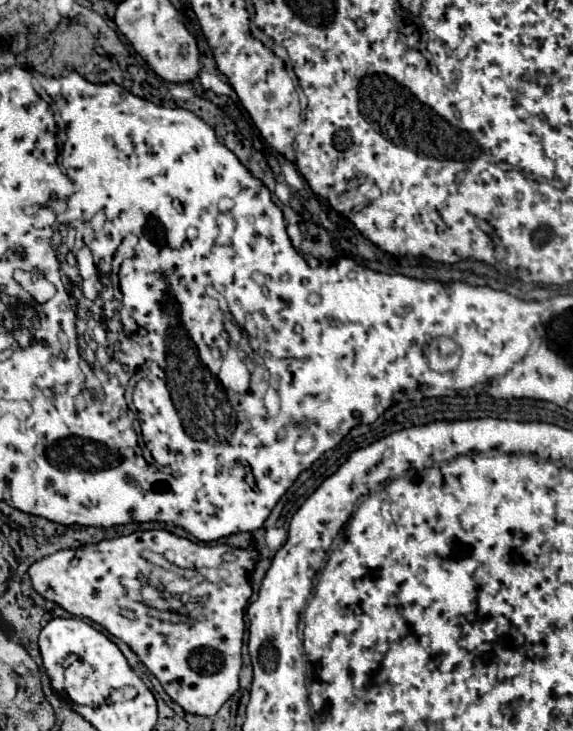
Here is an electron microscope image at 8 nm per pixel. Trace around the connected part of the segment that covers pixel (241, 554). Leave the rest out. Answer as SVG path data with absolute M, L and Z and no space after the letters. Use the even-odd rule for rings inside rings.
M160 529L160 531L132 533L126 537L100 541L96 545L82 545L78 549L58 551L50 557L36 561L28 573L30 573L34 589L44 599L58 603L62 609L66 609L68 613L72 613L76 617L84 617L84 619L90 619L90 621L102 625L108 633L112 633L114 637L128 643L128 647L140 657L140 661L156 675L156 679L162 683L164 691L180 707L184 707L184 711L194 713L194 715L216 715L218 709L238 691L238 675L242 669L242 653L240 651L242 651L242 639L244 639L244 609L252 595L248 573L254 571L254 565L258 559L254 541L246 549L234 551L236 557L232 561L226 561L226 551L228 551L226 545L198 545L198 543L192 543L190 539L184 539L184 537L178 537L166 529ZM144 549L164 555L170 563L174 563L178 567L224 567L230 571L230 577L218 585L208 583L208 589L206 589L204 579L200 579L200 577L194 579L198 589L190 589L190 593L188 593L188 595L194 595L192 603L188 601L182 607L182 613L180 613L180 617L176 617L176 621L166 621L166 631L164 631L164 629L154 627L152 623L136 619L136 615L130 609L126 589L120 583L122 577L138 577L140 567L146 565L146 559L142 557Z

